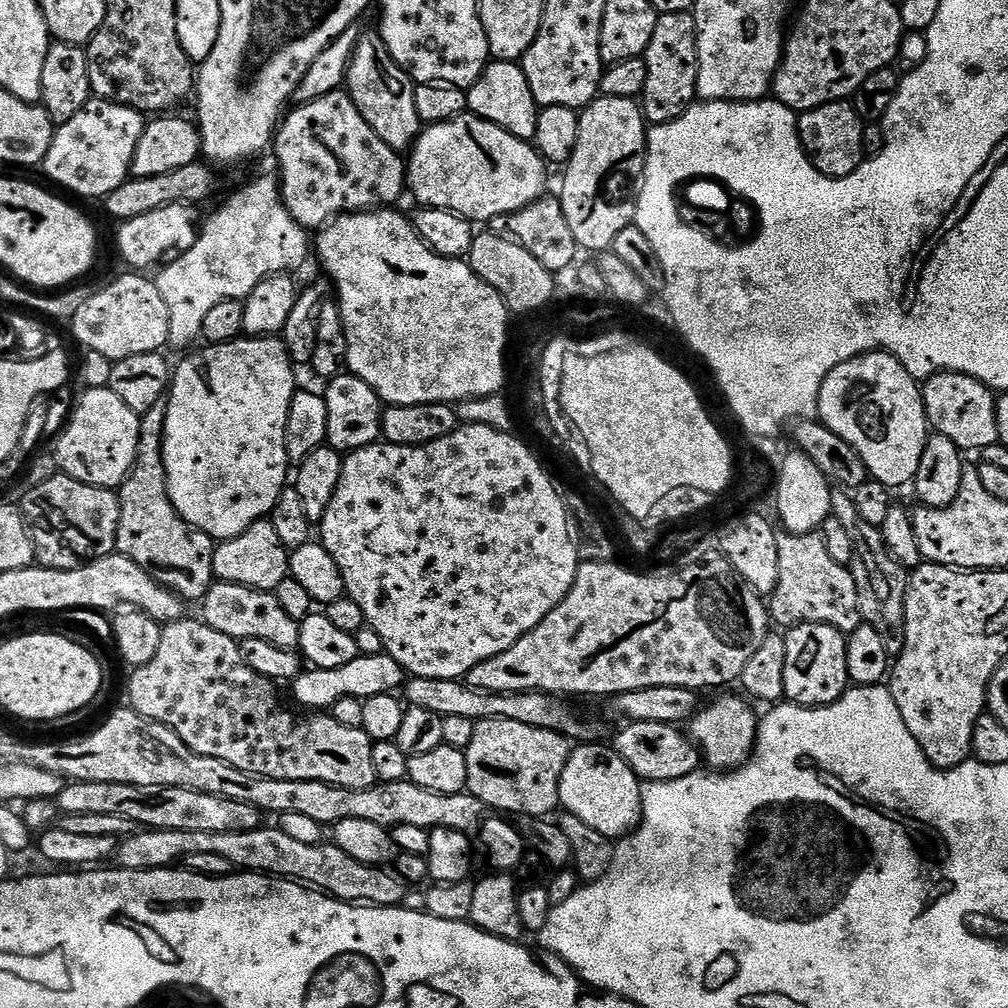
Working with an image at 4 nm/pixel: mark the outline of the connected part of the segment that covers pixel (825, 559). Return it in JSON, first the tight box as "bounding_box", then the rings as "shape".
{"bounding_box":[770,530,862,634],"shape":[[[780,530],[776,537],[778,586],[770,597],[771,623],[780,630],[796,628],[799,624],[825,624],[845,634],[858,630],[862,621],[858,586],[852,577],[852,569],[830,558],[823,535],[793,536],[790,532]]]}

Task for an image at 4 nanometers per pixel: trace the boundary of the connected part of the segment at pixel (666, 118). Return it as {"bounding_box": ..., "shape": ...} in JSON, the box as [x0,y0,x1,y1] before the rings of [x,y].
{"bounding_box":[638,11,698,125],"shape":[[[691,11],[659,13],[656,17],[654,35],[650,38],[650,46],[644,51],[642,59],[646,62],[646,84],[638,100],[642,105],[645,121],[649,125],[674,122],[682,114],[686,114],[686,110],[691,108],[697,99],[698,42],[696,41],[695,15]]]}

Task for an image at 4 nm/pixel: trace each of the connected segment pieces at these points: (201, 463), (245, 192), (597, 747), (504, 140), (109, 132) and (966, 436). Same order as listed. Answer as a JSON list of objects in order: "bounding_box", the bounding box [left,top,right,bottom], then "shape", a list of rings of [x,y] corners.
[{"bounding_box":[164,338,298,541],"shape":[[[241,338],[231,340],[229,344],[204,346],[201,352],[193,351],[180,365],[175,365],[174,375],[170,380],[170,391],[167,393],[168,409],[164,423],[164,465],[166,466],[166,482],[168,497],[178,510],[178,514],[191,528],[202,530],[211,536],[213,541],[229,540],[242,534],[254,522],[271,517],[274,506],[280,497],[280,491],[290,480],[290,461],[286,454],[286,418],[290,414],[290,402],[298,390],[296,372],[288,351],[280,338]]]},{"bounding_box":[155,176,310,349],"shape":[[[264,176],[234,193],[216,216],[209,218],[208,225],[199,229],[194,246],[169,259],[155,273],[158,294],[162,294],[170,314],[167,347],[191,349],[191,344],[201,339],[206,314],[218,302],[244,301],[262,278],[279,272],[295,273],[295,268],[302,267],[304,259],[310,256],[308,236],[305,228],[294,222],[290,210],[286,210],[280,185],[273,177],[271,180]]]},{"bounding_box":[560,742,642,838],"shape":[[[584,742],[573,747],[570,758],[562,770],[560,779],[560,802],[563,811],[569,816],[582,818],[590,830],[597,832],[599,836],[605,838],[623,838],[630,832],[635,832],[637,824],[640,823],[640,790],[642,781],[622,762],[622,758],[617,754],[615,747],[604,745],[604,742]]]},{"bounding_box":[406,114,547,222],"shape":[[[465,114],[446,122],[429,124],[417,136],[416,143],[406,156],[406,188],[410,196],[412,192],[417,205],[445,208],[465,216],[467,220],[487,222],[522,210],[545,195],[547,170],[546,161],[529,141],[519,140],[514,134],[502,130],[502,126],[494,126],[494,122],[486,122],[480,116]]]},{"bounding_box":[42,98,146,198],"shape":[[[93,98],[70,118],[70,122],[59,125],[53,131],[52,145],[42,161],[42,169],[56,184],[61,184],[68,192],[76,196],[100,196],[106,198],[118,186],[122,186],[132,176],[134,150],[138,150],[138,138],[142,138],[146,123],[145,113],[125,104],[115,104],[109,100]]]},{"bounding_box":[922,372,997,454],"shape":[[[936,372],[923,381],[922,391],[929,425],[939,435],[950,438],[950,442],[957,444],[965,453],[976,454],[983,448],[997,444],[997,397],[993,389],[961,372]]]}]

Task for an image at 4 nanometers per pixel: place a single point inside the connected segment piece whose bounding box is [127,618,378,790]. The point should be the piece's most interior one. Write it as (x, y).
(198, 685)

